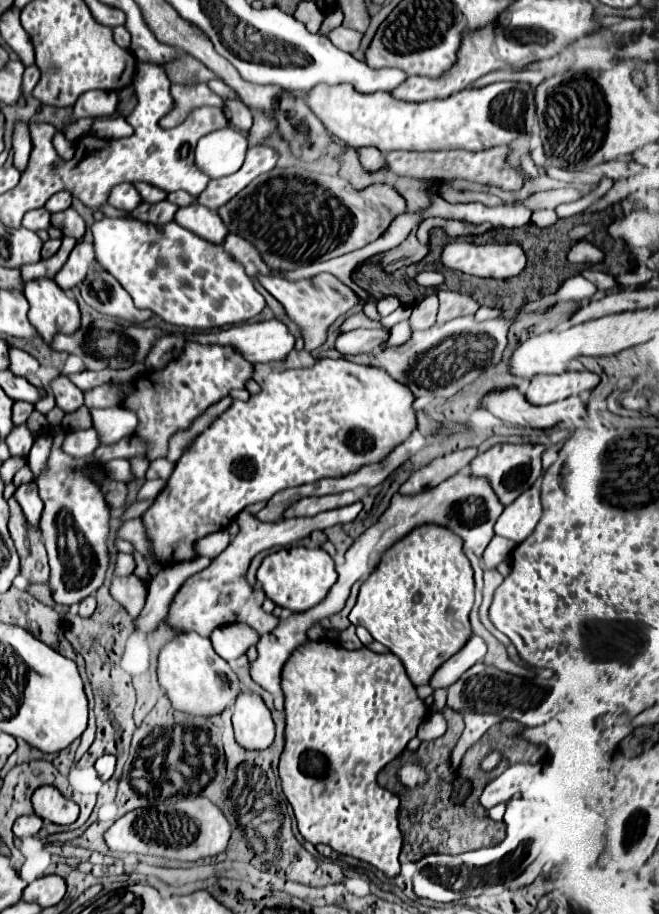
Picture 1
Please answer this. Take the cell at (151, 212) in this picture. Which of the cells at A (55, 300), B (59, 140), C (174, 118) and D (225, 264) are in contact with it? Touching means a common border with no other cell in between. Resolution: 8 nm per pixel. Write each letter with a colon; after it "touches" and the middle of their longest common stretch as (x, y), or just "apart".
A: apart
B: apart
C: apart
D: touches (150, 222)

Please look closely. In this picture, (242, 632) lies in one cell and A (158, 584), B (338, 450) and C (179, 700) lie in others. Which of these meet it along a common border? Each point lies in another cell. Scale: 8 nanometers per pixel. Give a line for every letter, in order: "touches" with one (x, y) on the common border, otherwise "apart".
A: apart
B: apart
C: touches (215, 651)

